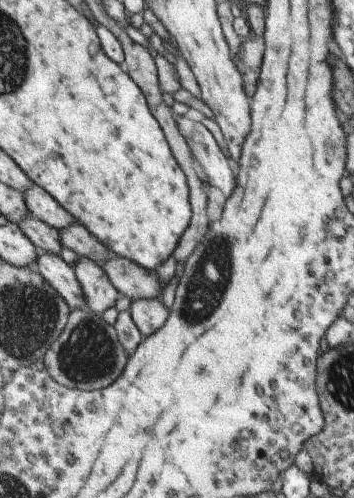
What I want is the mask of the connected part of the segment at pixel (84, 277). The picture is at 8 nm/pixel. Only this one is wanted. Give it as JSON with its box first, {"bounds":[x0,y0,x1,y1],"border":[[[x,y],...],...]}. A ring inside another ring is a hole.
{"bounds":[73,257,119,315],"border":[[[78,257],[73,271],[86,301],[85,309],[100,315],[108,307],[114,306],[119,294],[104,275],[102,267],[86,257]]]}

